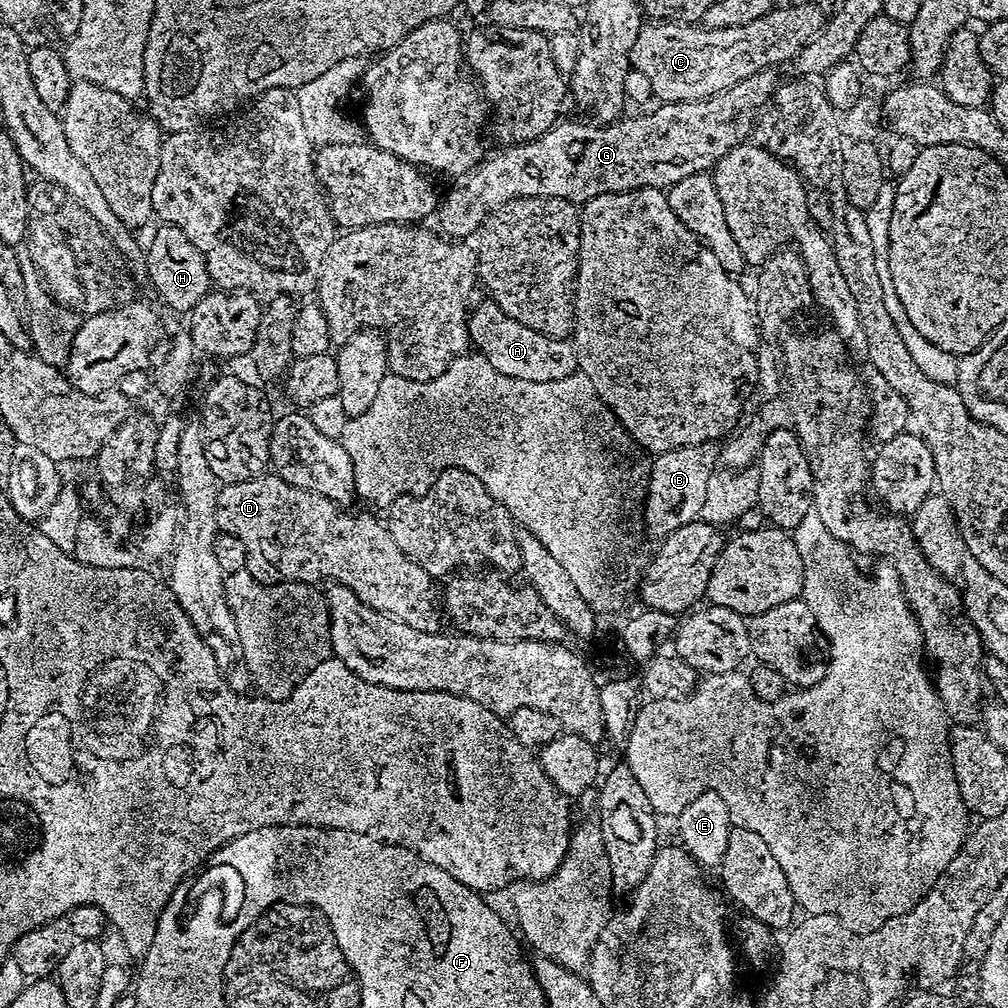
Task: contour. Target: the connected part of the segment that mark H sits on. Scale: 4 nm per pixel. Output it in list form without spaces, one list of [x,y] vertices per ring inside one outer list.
[[[177,224],[159,225],[160,229],[152,236],[152,241],[146,244],[146,273],[152,288],[176,312],[191,313],[194,305],[207,296],[213,287],[212,278],[208,274],[208,263],[203,254],[186,238]]]

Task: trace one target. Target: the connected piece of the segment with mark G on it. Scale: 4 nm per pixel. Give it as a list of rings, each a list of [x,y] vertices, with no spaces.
[[[765,70],[730,86],[730,90],[717,96],[708,96],[704,100],[664,102],[653,112],[644,112],[641,116],[625,115],[599,126],[595,123],[579,124],[576,120],[564,118],[538,138],[500,146],[493,156],[485,155],[479,164],[453,179],[456,181],[452,189],[445,196],[443,193],[438,204],[439,227],[449,237],[468,238],[471,232],[472,235],[479,233],[480,225],[494,209],[515,196],[558,196],[582,206],[603,192],[626,192],[629,188],[645,186],[663,189],[695,172],[709,171],[734,145],[745,143],[751,137],[748,135],[752,132],[752,119],[756,111],[772,96],[772,75],[771,71]]]

